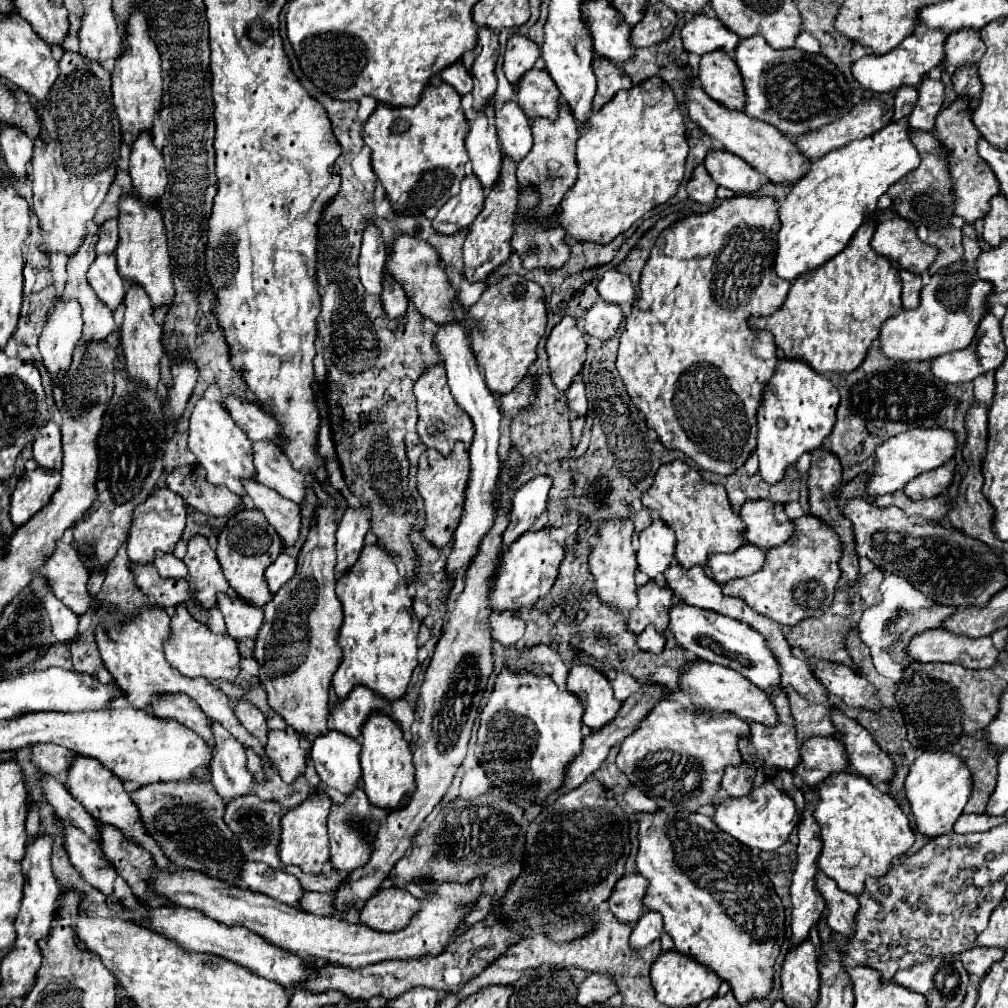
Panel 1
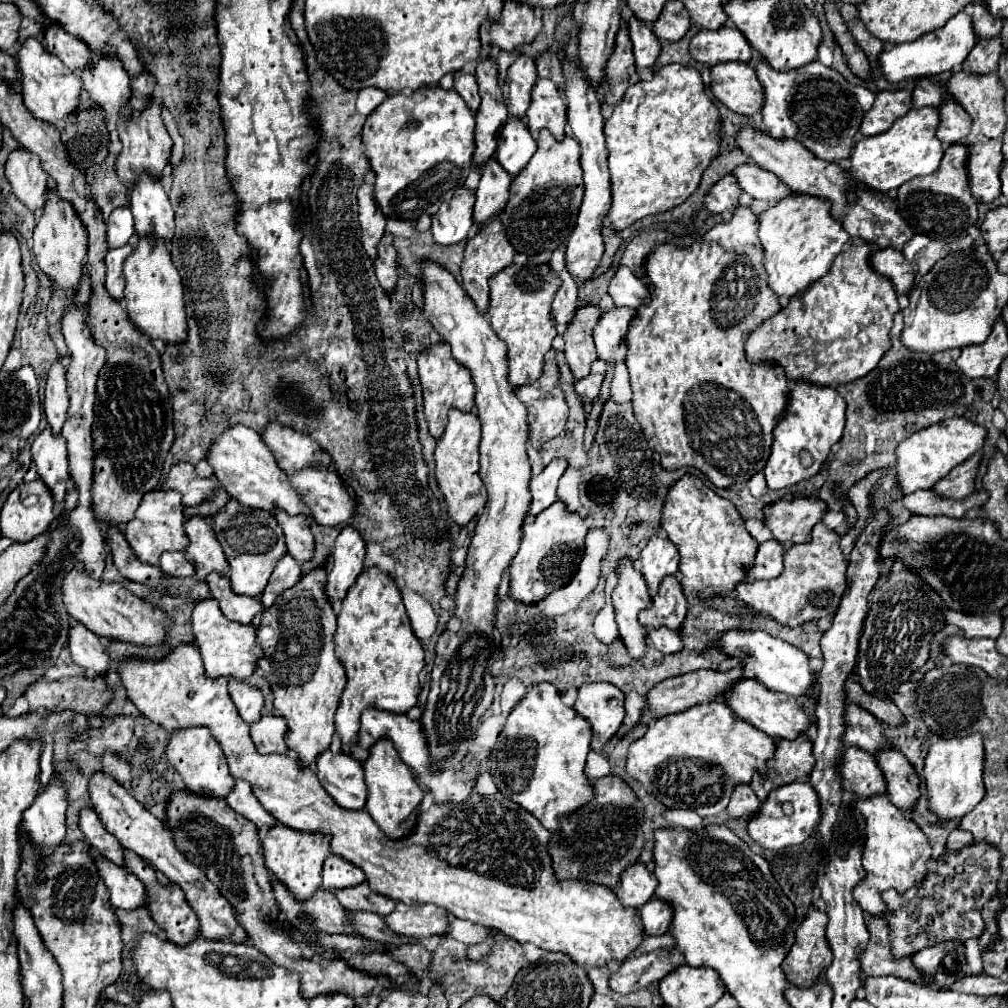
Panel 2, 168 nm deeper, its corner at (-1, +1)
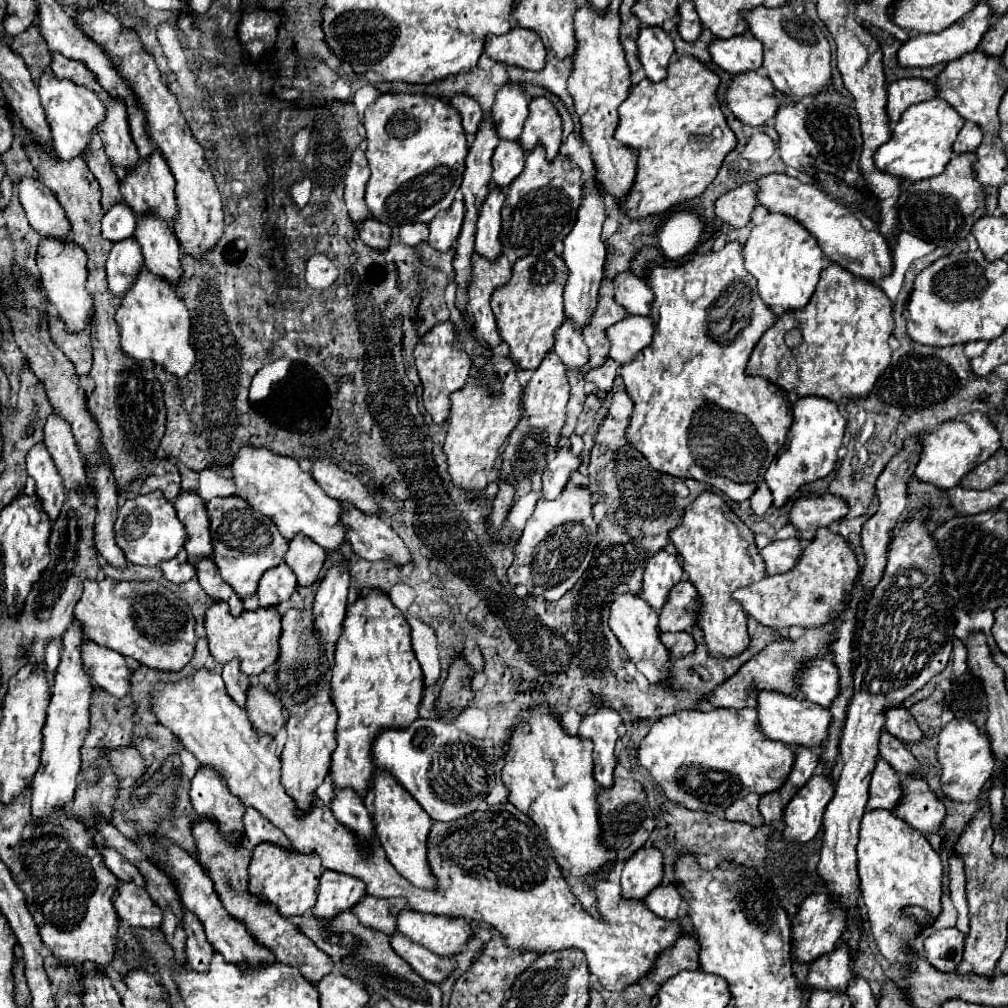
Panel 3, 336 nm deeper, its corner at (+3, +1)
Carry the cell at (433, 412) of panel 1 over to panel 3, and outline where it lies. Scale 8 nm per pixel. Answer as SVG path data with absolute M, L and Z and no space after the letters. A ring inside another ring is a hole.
M441 322L433 326L415 346L413 356L415 356L415 366L419 372L419 378L423 382L423 402L427 412L433 416L435 424L443 424L449 416L449 394L465 386L469 370L471 370L471 356L465 350L459 350L453 346L457 340L457 330L453 322Z

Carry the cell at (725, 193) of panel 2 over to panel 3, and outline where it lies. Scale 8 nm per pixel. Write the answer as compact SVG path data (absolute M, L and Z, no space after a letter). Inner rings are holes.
M753 182L721 196L715 204L715 214L729 226L743 228L751 222L751 214L757 206L757 184Z

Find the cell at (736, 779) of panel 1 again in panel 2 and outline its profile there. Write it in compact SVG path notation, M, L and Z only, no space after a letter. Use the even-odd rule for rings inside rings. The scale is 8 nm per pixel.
M737 784L731 794L731 802L727 806L727 814L731 818L741 818L741 816L753 816L761 806L761 800L757 794L753 794L753 788L749 784Z

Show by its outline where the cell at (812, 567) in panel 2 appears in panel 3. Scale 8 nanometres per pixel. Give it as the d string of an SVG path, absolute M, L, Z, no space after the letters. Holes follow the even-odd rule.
M829 528L817 530L817 538L805 548L795 568L785 574L765 576L761 582L739 588L733 598L743 610L763 626L791 628L791 626L823 626L837 618L845 610L845 594L851 592L859 576L859 564L855 552L847 540Z

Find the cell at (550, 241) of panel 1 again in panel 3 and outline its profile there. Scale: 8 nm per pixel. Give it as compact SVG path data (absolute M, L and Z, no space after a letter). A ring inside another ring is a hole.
M565 320L563 326L557 330L553 352L563 360L567 370L577 370L577 372L589 370L589 348L583 342L581 332L577 332L569 320Z

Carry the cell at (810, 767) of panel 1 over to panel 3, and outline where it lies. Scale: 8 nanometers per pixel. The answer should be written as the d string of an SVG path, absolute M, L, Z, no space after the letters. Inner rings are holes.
M877 760L877 766L873 770L871 788L869 788L869 808L867 810L895 810L901 802L903 790L901 790L901 778L897 772L885 762Z

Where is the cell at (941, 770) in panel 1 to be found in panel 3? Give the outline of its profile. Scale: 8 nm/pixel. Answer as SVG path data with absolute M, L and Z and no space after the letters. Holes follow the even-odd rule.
M953 718L949 724L941 728L937 756L943 768L943 774L941 774L943 792L949 800L955 800L955 802L973 802L995 772L991 738L985 732L981 732L975 726L975 722L971 722L969 718Z

